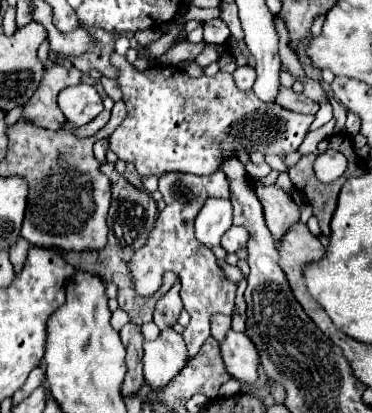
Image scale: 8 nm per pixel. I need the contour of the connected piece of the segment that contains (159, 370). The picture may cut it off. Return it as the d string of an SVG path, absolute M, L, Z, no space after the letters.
M173 328L161 330L157 340L145 342L143 374L153 390L163 390L187 364L189 354L183 336Z

